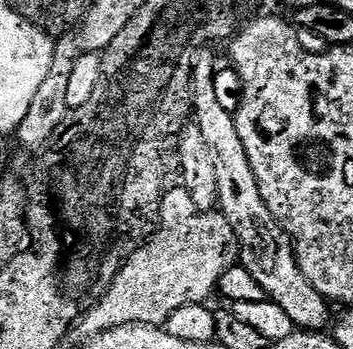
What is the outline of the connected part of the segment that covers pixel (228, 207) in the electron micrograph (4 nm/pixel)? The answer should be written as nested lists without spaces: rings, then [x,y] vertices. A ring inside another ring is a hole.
[[[210,49],[203,51],[194,65],[192,119],[198,124],[200,133],[204,133],[204,142],[208,144],[212,161],[216,164],[218,207],[222,216],[234,226],[241,266],[246,267],[252,277],[256,277],[266,298],[280,305],[280,309],[284,309],[284,313],[292,317],[295,328],[325,332],[331,326],[331,304],[310,284],[308,277],[304,277],[290,236],[276,221],[276,217],[272,217],[268,205],[260,197],[260,185],[256,181],[256,173],[252,173],[244,141],[240,141],[234,115],[231,108],[229,111],[218,96],[218,67],[214,64],[212,52]]]

